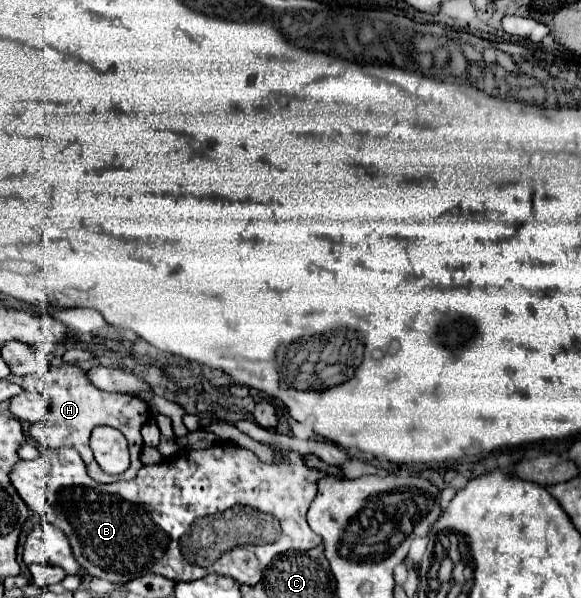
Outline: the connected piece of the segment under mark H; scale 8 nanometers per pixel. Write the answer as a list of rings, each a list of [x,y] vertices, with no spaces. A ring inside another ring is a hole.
[[[61,365],[61,367],[49,367],[49,371],[39,377],[37,381],[39,393],[47,399],[49,407],[47,407],[47,415],[31,425],[29,433],[31,437],[37,441],[39,447],[49,447],[49,449],[59,449],[59,447],[73,447],[79,451],[81,459],[85,461],[87,473],[91,475],[91,479],[95,479],[97,483],[115,483],[121,479],[133,479],[137,475],[137,471],[143,467],[143,463],[139,461],[139,453],[143,447],[141,441],[141,433],[139,429],[143,427],[145,421],[149,421],[149,407],[143,399],[135,397],[135,395],[125,395],[125,393],[105,393],[99,391],[97,387],[91,385],[91,381],[87,379],[85,371],[81,371],[77,365]],[[99,425],[109,425],[119,429],[127,443],[129,443],[129,451],[131,451],[131,467],[121,473],[121,475],[107,475],[101,471],[101,467],[97,465],[91,447],[89,447],[89,435],[93,431],[93,427]]]

